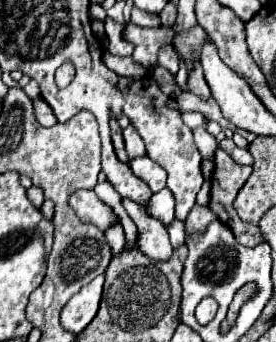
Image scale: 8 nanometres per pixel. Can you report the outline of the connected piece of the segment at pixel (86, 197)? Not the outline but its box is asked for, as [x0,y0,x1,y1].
[69,191,119,231]

